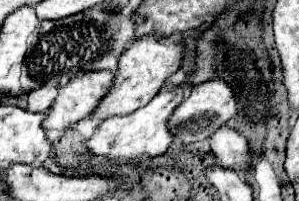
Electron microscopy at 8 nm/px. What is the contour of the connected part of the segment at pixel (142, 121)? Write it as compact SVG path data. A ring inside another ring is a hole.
M185 79L179 85L173 85L171 89L161 89L145 107L129 115L117 115L117 117L105 119L101 123L99 133L87 141L87 149L93 155L103 155L107 159L137 159L141 155L149 155L149 157L163 155L173 141L173 135L167 127L169 117L181 105L181 101L189 95L189 91L191 91L191 81Z

